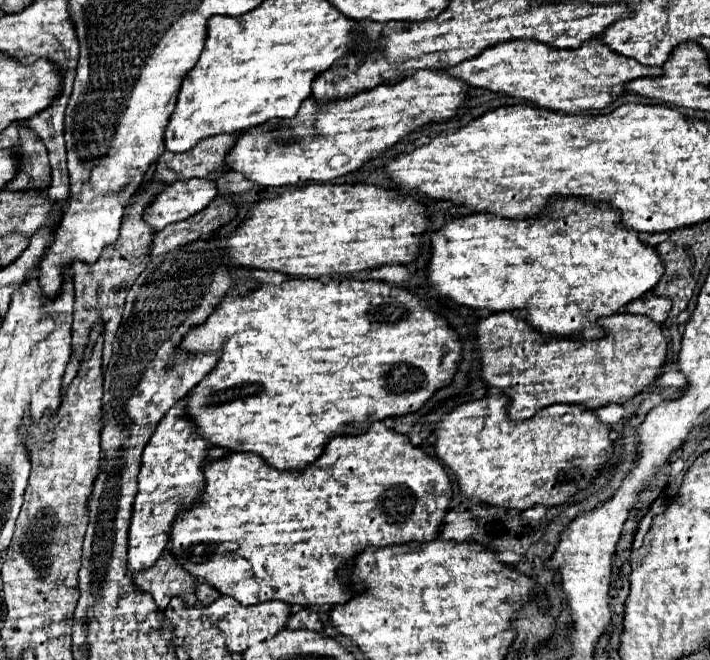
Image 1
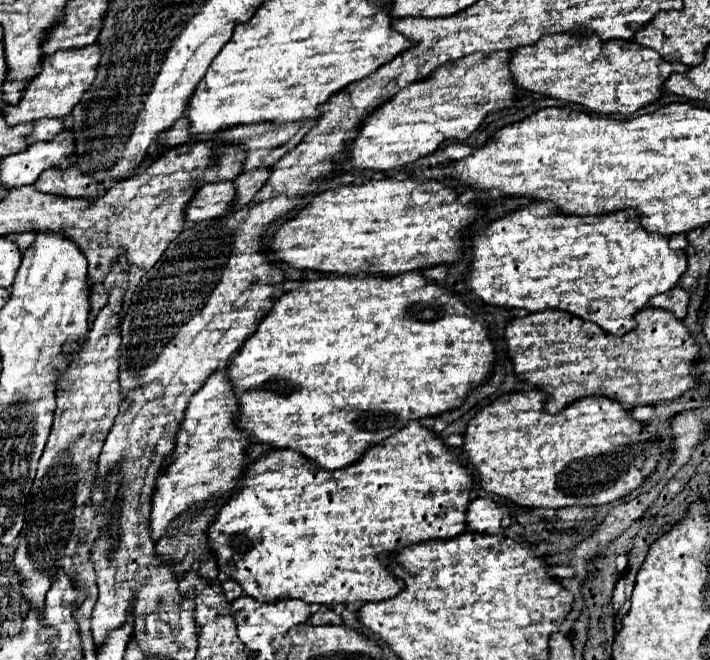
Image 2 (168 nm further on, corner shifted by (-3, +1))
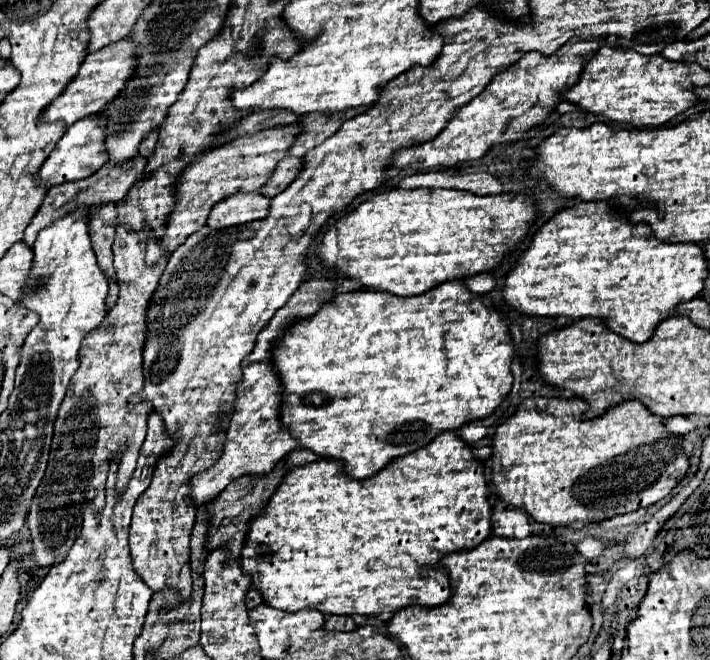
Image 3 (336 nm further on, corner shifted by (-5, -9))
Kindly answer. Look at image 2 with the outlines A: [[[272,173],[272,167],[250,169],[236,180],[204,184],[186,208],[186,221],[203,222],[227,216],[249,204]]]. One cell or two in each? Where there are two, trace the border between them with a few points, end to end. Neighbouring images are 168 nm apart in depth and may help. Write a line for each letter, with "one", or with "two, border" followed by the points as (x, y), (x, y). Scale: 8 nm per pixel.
A: two, border (233, 180), (236, 192), (232, 204), (234, 210)

